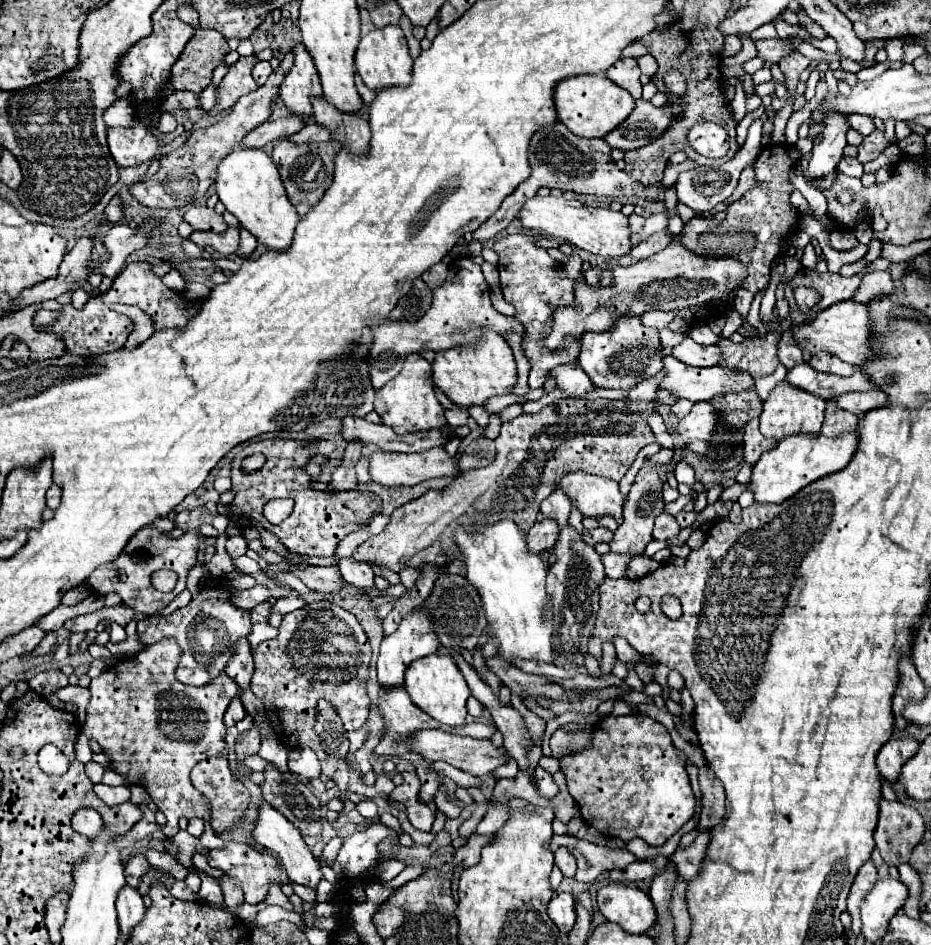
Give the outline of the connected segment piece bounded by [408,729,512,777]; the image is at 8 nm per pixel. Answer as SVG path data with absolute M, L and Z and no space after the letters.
M440 729L418 731L416 735L410 737L408 743L410 743L412 751L422 753L430 761L446 761L446 763L450 763L462 771L468 771L472 775L478 775L478 777L492 773L496 767L500 767L508 759L512 759L504 747L496 749L490 739L474 739L474 737L466 737L466 735L454 735L454 733L444 733Z

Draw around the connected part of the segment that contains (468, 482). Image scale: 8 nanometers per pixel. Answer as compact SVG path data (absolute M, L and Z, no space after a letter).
M556 399L552 405L542 407L534 415L520 415L502 425L500 437L496 443L496 459L484 467L466 471L456 477L448 487L440 491L426 491L422 497L398 507L392 513L390 525L380 533L364 541L354 553L352 559L358 563L370 563L386 567L394 573L404 571L406 567L420 569L426 563L444 567L450 561L462 561L462 551L458 551L458 543L454 543L454 527L458 523L466 523L466 515L474 515L480 523L498 523L498 519L514 519L522 531L528 531L536 523L536 515L540 511L540 503L554 491L554 483L568 471L586 471L594 475L602 475L614 481L620 481L642 447L656 441L648 421L642 413L652 411L652 403L646 401L630 401L630 399Z

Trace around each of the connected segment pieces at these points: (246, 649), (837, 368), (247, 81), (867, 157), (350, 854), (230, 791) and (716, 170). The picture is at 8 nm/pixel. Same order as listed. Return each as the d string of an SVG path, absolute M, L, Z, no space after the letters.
M242 639L238 643L238 649L236 649L238 655L234 655L226 667L226 675L230 679L234 679L234 683L240 687L240 689L248 689L250 685L250 679L252 679L252 673L254 673L254 661L252 661L252 653L250 653L250 645L246 639Z
M816 353L810 361L810 367L814 367L820 373L832 373L840 377L850 377L854 373L854 367L850 363L844 363L830 353Z
M271 49L260 52L260 55L252 55L252 57L240 57L240 61L236 65L232 65L226 73L226 77L222 79L220 87L218 87L218 95L216 95L216 105L212 111L208 111L208 115L216 115L222 113L226 109L230 109L242 95L248 95L252 91L258 89L256 81L252 79L252 67L258 61L270 61L273 57Z
M872 131L868 137L864 137L864 141L858 147L858 161L866 163L876 159L884 149L888 147L888 143L884 141L884 133L882 131Z
M374 823L368 829L356 831L346 837L342 849L338 851L334 863L328 863L326 859L320 859L322 865L330 865L336 869L338 875L346 879L354 879L354 875L362 875L362 871L368 871L370 867L376 865L378 861L378 851L376 845L384 837L394 837L396 833L382 823Z
M210 757L208 761L200 761L192 769L192 785L212 801L212 817L210 825L214 833L228 833L244 815L250 805L250 791L232 775L228 761L224 757Z
M754 121L748 129L748 137L746 137L746 143L744 147L736 153L736 157L732 161L726 161L724 165L720 167L694 167L692 171L686 171L686 173L680 173L678 181L676 181L676 191L678 191L678 201L688 205L690 209L694 209L696 213L704 213L704 211L710 211L714 209L718 203L726 201L732 191L736 189L736 183L738 183L738 177L740 177L740 171L744 167L748 167L750 163L756 161L756 157L760 155L760 139L762 139L762 121Z

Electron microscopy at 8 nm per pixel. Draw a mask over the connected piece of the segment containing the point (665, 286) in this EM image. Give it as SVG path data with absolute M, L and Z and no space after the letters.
M678 237L664 251L648 257L646 261L640 261L640 263L636 263L632 267L616 267L612 271L616 285L612 285L612 287L592 287L592 285L588 285L582 271L583 261L576 253L572 254L567 256L568 261L563 267L569 278L580 279L580 281L576 283L574 288L574 307L560 307L554 313L552 333L544 339L544 345L550 351L562 347L566 335L574 335L576 339L580 339L586 331L596 331L596 333L608 331L616 323L618 315L642 315L646 311L658 311L658 309L660 311L686 309L686 307L700 305L700 303L716 303L716 305L720 305L720 303L724 303L728 299L728 295L730 295L732 289L736 289L736 287L740 287L744 283L744 277L746 277L746 267L742 267L742 263L738 263L738 259L694 255L692 251L686 251L686 247L680 245L680 239Z

